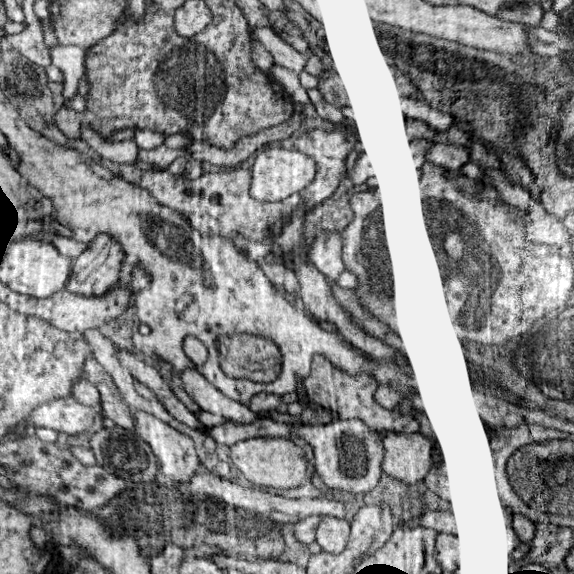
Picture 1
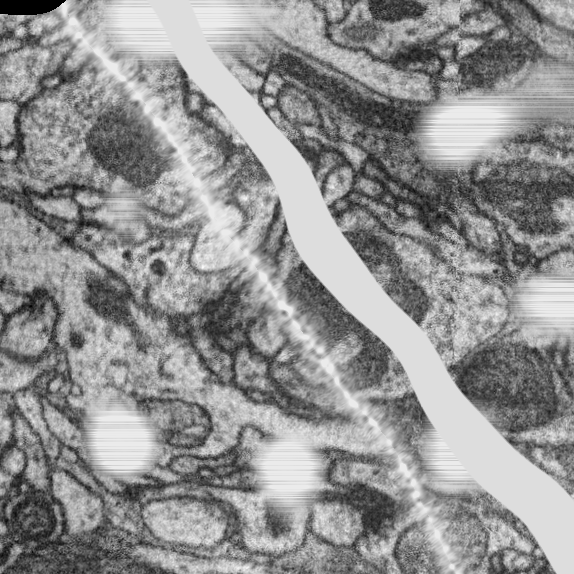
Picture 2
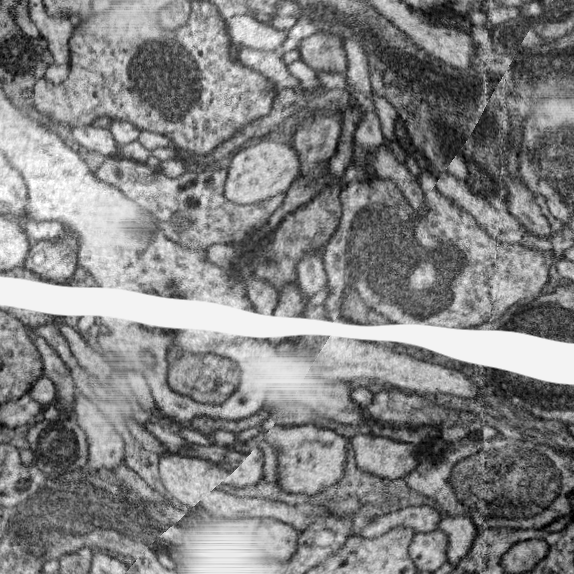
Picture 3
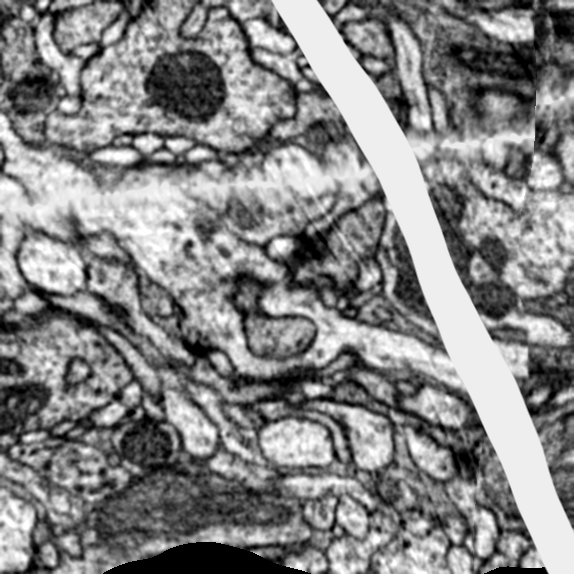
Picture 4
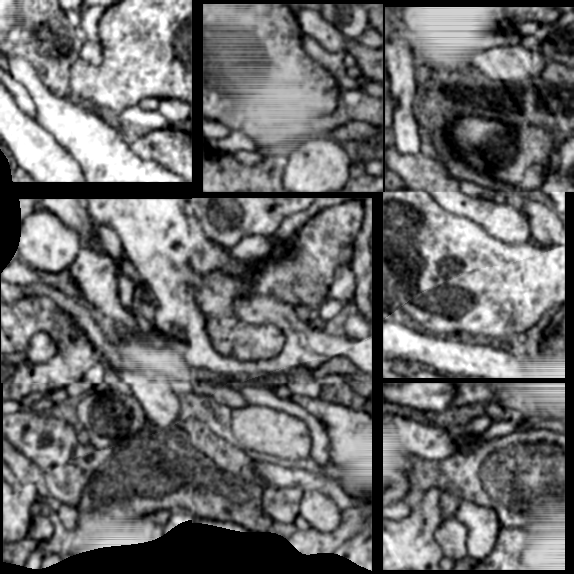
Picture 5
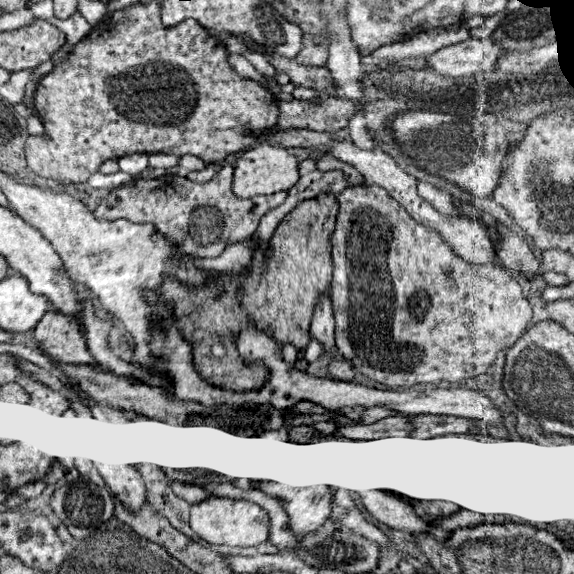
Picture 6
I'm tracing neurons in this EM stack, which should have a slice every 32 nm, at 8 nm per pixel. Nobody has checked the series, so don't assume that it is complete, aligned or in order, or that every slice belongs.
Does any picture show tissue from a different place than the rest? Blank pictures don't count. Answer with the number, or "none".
none

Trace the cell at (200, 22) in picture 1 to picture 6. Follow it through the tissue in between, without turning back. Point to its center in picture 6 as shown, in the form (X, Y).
(225, 8)

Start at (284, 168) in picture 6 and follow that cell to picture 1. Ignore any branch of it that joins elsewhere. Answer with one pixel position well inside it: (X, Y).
(279, 173)

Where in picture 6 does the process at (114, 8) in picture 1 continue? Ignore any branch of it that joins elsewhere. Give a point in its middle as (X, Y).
(27, 48)

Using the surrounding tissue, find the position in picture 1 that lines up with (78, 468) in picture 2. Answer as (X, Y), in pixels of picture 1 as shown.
(160, 406)

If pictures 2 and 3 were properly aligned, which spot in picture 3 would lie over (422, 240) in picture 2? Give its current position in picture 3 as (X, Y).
(467, 202)

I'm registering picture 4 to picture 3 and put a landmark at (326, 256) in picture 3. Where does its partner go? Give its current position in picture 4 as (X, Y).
(379, 253)

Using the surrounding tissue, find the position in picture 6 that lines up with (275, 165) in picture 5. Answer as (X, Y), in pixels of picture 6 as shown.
(225, 175)

